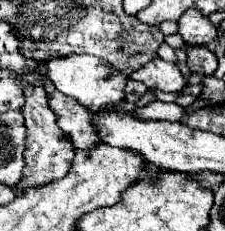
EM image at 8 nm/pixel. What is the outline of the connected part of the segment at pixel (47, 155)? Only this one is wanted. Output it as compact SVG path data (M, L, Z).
M41 80L35 84L35 88L25 88L25 126L27 126L27 150L25 150L25 168L23 168L23 180L19 182L19 188L25 190L29 186L41 186L55 178L63 178L71 166L73 160L73 144L61 140L63 130L57 126L55 114L49 110L47 104L47 92L43 90Z

